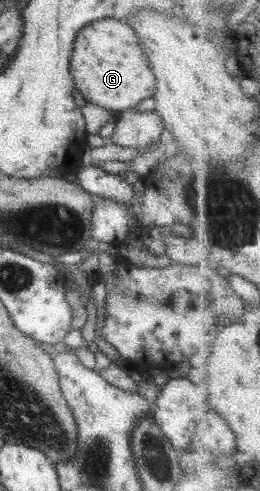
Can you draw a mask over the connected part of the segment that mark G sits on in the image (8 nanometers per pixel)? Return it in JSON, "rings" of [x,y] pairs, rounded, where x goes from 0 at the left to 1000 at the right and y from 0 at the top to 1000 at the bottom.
{"rings":[[[419,37],[335,47],[327,57],[304,61],[281,86],[265,151],[281,159],[288,183],[304,183],[327,204],[342,196],[342,212],[373,212],[446,232],[504,222],[535,204],[573,200],[596,187],[581,138],[550,118],[504,57]]]}

